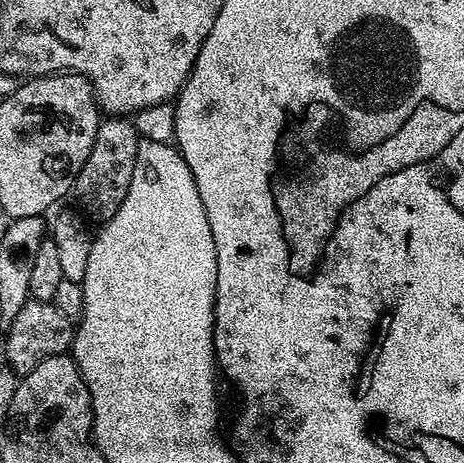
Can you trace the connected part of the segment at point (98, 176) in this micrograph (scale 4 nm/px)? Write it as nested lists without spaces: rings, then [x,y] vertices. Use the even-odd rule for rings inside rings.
[[[102,118],[99,129],[95,133],[95,141],[91,145],[91,153],[83,169],[79,169],[79,177],[73,183],[72,190],[72,194],[77,195],[78,201],[81,202],[80,210],[90,220],[93,218],[104,221],[115,217],[119,205],[123,205],[123,197],[127,197],[131,177],[135,173],[138,142],[137,128],[132,118]]]

